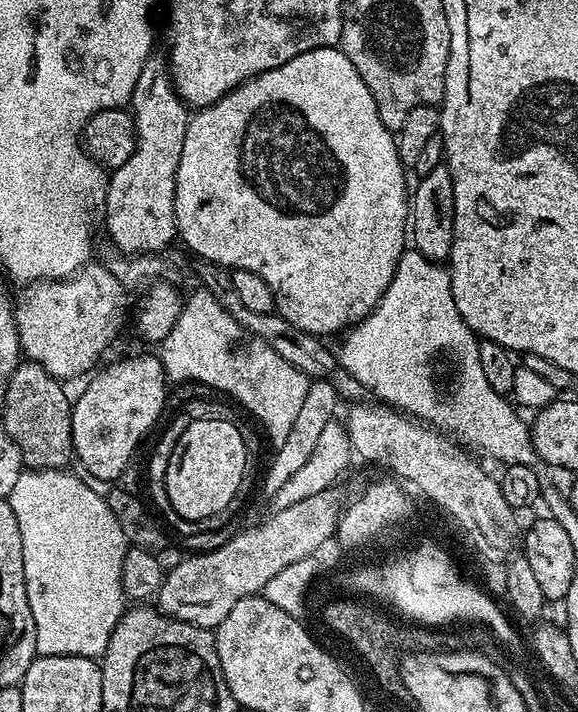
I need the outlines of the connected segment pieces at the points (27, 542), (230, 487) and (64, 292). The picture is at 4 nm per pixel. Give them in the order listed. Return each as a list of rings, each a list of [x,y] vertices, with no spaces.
[[[63,469],[25,470],[14,484],[14,490],[8,497],[11,509],[18,519],[19,534],[22,535],[22,558],[24,559],[24,577],[26,578],[26,598],[30,602],[30,614],[34,614],[34,630],[36,631],[36,651],[41,656],[91,656],[103,657],[106,646],[110,642],[110,634],[114,634],[114,626],[118,626],[121,616],[126,611],[126,597],[122,586],[122,566],[129,543],[122,532],[122,526],[114,512],[110,510],[107,499],[100,495],[84,481]]]
[[[193,419],[190,426],[178,438],[178,442],[171,445],[166,466],[166,494],[168,508],[182,514],[182,518],[198,520],[210,518],[210,514],[217,514],[234,501],[238,488],[245,486],[244,471],[248,468],[248,448],[244,445],[241,429],[228,420]]]
[[[96,263],[85,264],[76,275],[67,280],[46,280],[21,287],[20,293],[15,293],[14,296],[16,332],[20,336],[21,353],[61,382],[72,380],[83,372],[91,373],[97,367],[95,364],[99,362],[100,355],[119,334],[120,327],[124,324],[124,315],[128,312],[129,293],[103,263]]]

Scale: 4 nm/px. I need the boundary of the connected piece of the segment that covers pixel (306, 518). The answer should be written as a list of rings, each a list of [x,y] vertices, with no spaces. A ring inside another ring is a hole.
[[[335,491],[314,494],[314,498],[302,498],[294,506],[277,509],[269,520],[240,532],[233,540],[225,542],[213,552],[201,556],[185,555],[178,566],[167,569],[154,604],[166,616],[185,620],[199,628],[214,630],[234,610],[234,602],[247,596],[263,593],[266,582],[274,578],[286,566],[309,559],[327,540],[336,535],[336,523],[340,520],[342,504],[336,501]]]

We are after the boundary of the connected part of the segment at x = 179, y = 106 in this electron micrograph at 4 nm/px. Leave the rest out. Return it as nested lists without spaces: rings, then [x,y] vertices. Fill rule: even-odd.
[[[149,56],[142,66],[130,101],[136,121],[136,149],[122,167],[109,175],[108,192],[102,201],[104,228],[122,254],[160,254],[178,236],[176,175],[178,162],[182,162],[182,142],[186,142],[190,112],[172,85],[165,61],[158,56]]]

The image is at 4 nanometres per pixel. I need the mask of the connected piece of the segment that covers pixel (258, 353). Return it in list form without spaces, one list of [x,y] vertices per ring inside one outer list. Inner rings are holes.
[[[197,290],[192,297],[183,303],[183,308],[178,314],[177,321],[169,336],[159,345],[158,355],[160,365],[164,367],[164,375],[169,381],[172,380],[197,380],[200,384],[212,388],[216,392],[228,388],[234,392],[240,400],[248,404],[249,408],[255,409],[255,419],[268,431],[268,436],[273,440],[273,445],[280,445],[289,437],[293,429],[294,418],[306,399],[306,392],[310,383],[310,377],[302,370],[290,366],[286,358],[274,354],[270,346],[264,340],[258,339],[251,332],[245,330],[235,318],[214,298],[214,294],[203,290]]]

